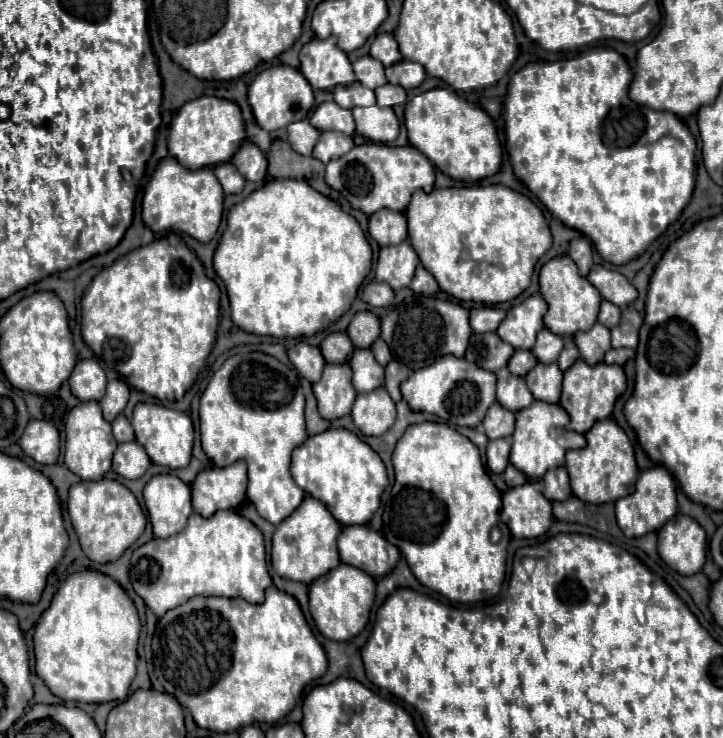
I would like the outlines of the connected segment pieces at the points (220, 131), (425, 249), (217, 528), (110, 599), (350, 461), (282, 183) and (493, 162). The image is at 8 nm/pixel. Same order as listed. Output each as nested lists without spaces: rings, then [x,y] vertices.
[[[200,97],[188,101],[172,119],[170,135],[168,135],[168,151],[170,155],[190,171],[212,167],[216,163],[228,163],[232,155],[244,143],[244,121],[240,107],[228,99],[216,97]]]
[[[452,187],[434,189],[432,193],[416,191],[406,209],[408,239],[426,271],[434,275],[440,289],[458,301],[498,305],[518,297],[534,273],[536,261],[550,249],[552,235],[544,213],[522,193],[504,187]]]
[[[216,511],[210,519],[192,513],[188,525],[178,535],[168,539],[152,539],[146,545],[138,547],[132,553],[132,571],[130,581],[134,591],[144,599],[146,607],[160,619],[166,611],[176,609],[180,603],[186,603],[192,597],[240,597],[248,603],[262,603],[264,591],[272,585],[266,567],[266,549],[264,537],[260,529],[248,521],[246,517],[238,515],[236,511]]]
[[[78,571],[70,575],[54,595],[50,607],[42,613],[34,631],[34,655],[36,675],[48,685],[48,689],[64,701],[80,703],[106,703],[124,701],[128,687],[136,675],[136,647],[140,635],[140,619],[132,599],[126,591],[108,575],[98,571]]]
[[[328,429],[308,437],[292,453],[292,477],[314,499],[320,499],[342,525],[366,525],[380,507],[380,495],[388,485],[386,467],[376,451],[346,429]]]
[[[272,179],[264,187],[252,191],[244,201],[234,205],[228,211],[226,231],[222,233],[220,243],[216,247],[216,253],[214,253],[214,271],[226,285],[226,293],[228,293],[228,299],[230,299],[230,311],[232,311],[232,323],[236,327],[240,327],[242,331],[248,331],[248,333],[254,333],[254,335],[270,335],[270,337],[276,337],[276,339],[312,337],[312,335],[328,329],[332,323],[336,323],[350,309],[352,301],[356,299],[358,287],[362,285],[364,277],[370,271],[370,263],[372,263],[372,251],[370,251],[370,245],[368,245],[368,241],[364,237],[364,231],[360,229],[358,221],[352,215],[344,213],[340,209],[340,205],[334,203],[330,197],[320,195],[306,181],[296,181],[296,179]]]
[[[450,87],[432,89],[410,99],[404,111],[404,125],[410,145],[424,151],[434,167],[456,181],[476,183],[496,175],[500,169],[502,147],[490,115],[478,105],[458,97]]]

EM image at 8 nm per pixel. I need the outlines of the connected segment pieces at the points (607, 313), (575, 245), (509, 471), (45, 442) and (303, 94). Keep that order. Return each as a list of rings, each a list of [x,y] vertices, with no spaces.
[[[602,301],[600,305],[600,313],[598,313],[598,323],[604,323],[604,327],[612,329],[620,323],[620,307],[608,303],[608,301]]]
[[[576,237],[570,243],[568,255],[574,259],[574,263],[580,269],[580,275],[588,275],[590,267],[592,267],[592,243],[586,237]]]
[[[512,465],[506,467],[506,471],[502,473],[502,477],[504,477],[504,481],[506,481],[508,487],[518,487],[520,483],[526,483],[526,477],[516,467],[512,467]]]
[[[30,421],[20,439],[22,451],[40,465],[54,465],[60,455],[60,433],[48,421]]]
[[[274,65],[262,71],[260,75],[256,75],[256,79],[250,83],[248,103],[252,107],[256,123],[264,131],[274,131],[274,129],[288,127],[288,123],[306,119],[314,105],[314,95],[310,83],[304,79],[304,75],[300,75],[298,69],[292,69],[288,65]]]

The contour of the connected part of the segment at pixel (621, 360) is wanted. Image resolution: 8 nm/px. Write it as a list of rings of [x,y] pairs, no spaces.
[[[610,349],[604,357],[604,363],[616,363],[616,365],[624,365],[628,359],[632,357],[630,349]]]

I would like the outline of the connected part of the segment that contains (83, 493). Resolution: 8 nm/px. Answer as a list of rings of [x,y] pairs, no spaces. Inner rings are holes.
[[[112,479],[82,481],[72,485],[68,495],[68,513],[82,551],[96,563],[116,561],[144,533],[146,527],[146,517],[136,497],[124,485]]]

